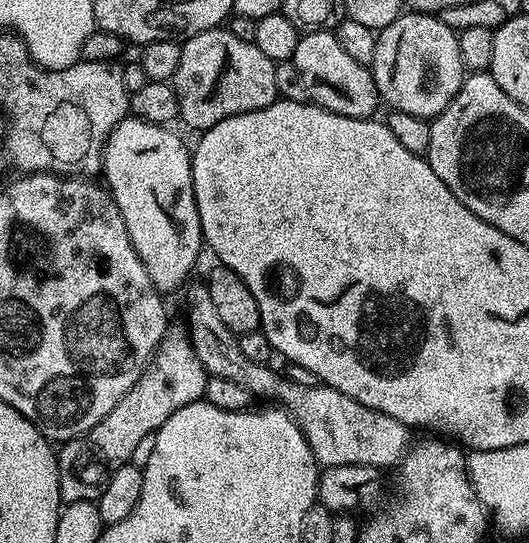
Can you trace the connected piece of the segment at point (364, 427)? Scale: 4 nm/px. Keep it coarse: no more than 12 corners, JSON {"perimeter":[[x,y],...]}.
{"perimeter":[[203,283],[186,331],[209,376],[289,412],[317,465],[392,470],[414,437],[329,384],[246,358]]}

